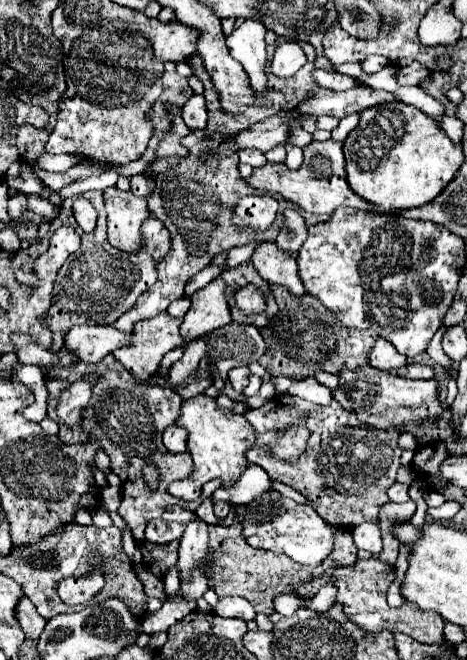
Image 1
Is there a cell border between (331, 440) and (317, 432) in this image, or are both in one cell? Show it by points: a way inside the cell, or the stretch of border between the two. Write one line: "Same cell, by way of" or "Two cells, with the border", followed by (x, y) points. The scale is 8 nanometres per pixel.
Same cell, by way of (328, 437), (325, 430)

